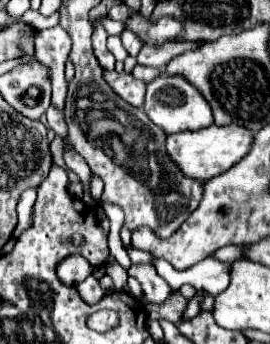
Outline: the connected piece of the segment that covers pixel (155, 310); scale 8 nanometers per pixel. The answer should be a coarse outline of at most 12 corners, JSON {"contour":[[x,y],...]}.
{"contour":[[172,291],[170,301],[148,305],[148,319],[178,323],[188,299]]}

